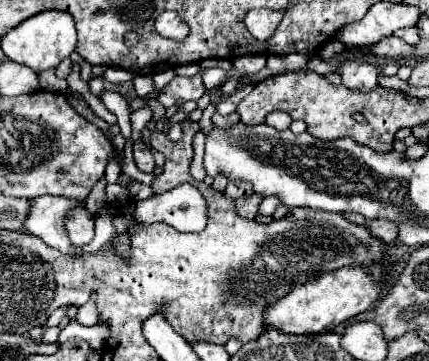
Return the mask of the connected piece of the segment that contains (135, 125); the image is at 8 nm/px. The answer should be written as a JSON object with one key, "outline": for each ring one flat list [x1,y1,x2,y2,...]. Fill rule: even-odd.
{"outline":[[143,106,143,108,137,108,131,112,131,128,133,128,133,140,139,140,141,138,141,130,143,126,151,120,153,112,149,106]]}

